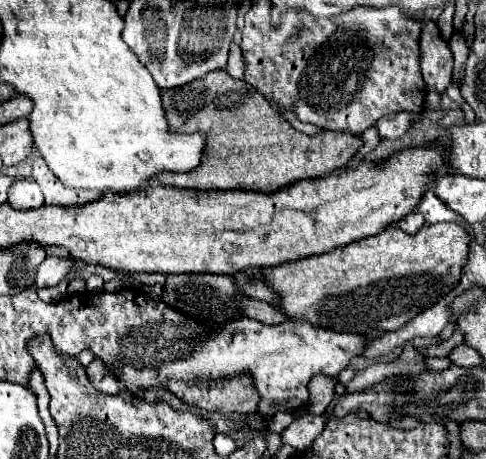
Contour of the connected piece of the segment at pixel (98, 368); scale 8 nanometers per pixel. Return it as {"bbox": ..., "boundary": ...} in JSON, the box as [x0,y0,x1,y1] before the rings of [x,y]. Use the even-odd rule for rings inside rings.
{"bbox":[86,360,120,396],"boundary":[[[92,360],[92,362],[86,366],[86,374],[88,374],[88,380],[92,382],[92,386],[94,386],[96,390],[100,390],[102,394],[114,396],[116,392],[120,392],[120,382],[118,382],[118,378],[116,378],[100,360]]]}

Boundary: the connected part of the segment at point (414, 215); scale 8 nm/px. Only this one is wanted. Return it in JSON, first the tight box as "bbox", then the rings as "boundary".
{"bbox":[398,212,424,234],"boundary":[[[410,212],[408,216],[404,216],[404,218],[398,222],[398,226],[400,226],[404,232],[408,232],[408,234],[416,234],[416,232],[422,228],[422,224],[424,224],[424,216],[422,216],[420,212]]]}

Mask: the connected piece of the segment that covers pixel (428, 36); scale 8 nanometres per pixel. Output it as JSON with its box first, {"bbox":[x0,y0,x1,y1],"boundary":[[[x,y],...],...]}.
{"bbox":[420,26,452,94],"boundary":[[[424,26],[420,40],[420,68],[424,84],[430,92],[444,94],[452,82],[452,52],[448,44],[440,38],[436,26]]]}

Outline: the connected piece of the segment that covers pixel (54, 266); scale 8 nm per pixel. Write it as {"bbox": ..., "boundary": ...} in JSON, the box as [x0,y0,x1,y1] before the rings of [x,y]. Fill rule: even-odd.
{"bbox":[34,256,70,290],"boundary":[[[48,256],[48,258],[38,266],[36,280],[34,280],[36,290],[56,286],[56,284],[66,276],[68,270],[70,270],[70,260],[60,260],[60,258],[56,258],[56,256]]]}

